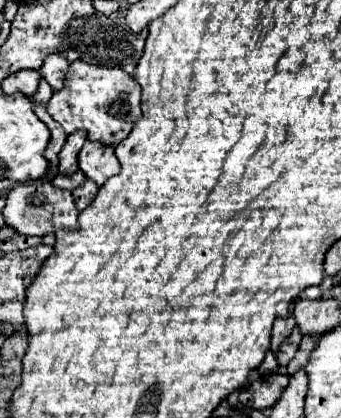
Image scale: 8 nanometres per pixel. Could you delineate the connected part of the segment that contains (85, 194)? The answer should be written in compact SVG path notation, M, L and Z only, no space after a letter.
M86 179L86 183L82 183L82 185L72 193L78 211L84 211L84 209L92 203L92 199L96 197L96 193L98 193L98 185L92 183L90 179Z

